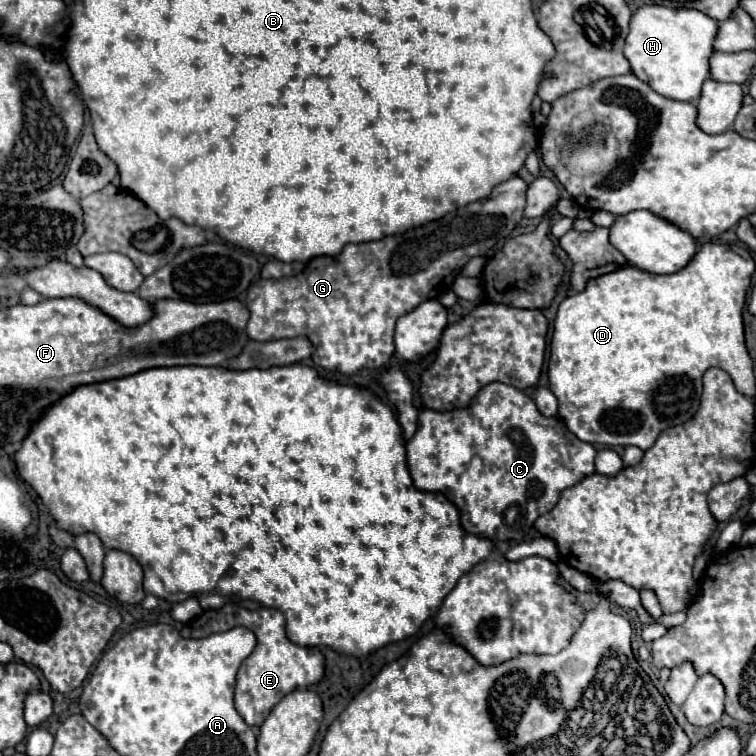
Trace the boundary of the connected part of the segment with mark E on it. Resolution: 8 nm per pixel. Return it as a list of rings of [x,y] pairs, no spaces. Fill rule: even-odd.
[[[227,603],[221,609],[211,609],[187,623],[181,629],[183,637],[201,639],[211,635],[215,629],[231,629],[235,625],[243,625],[251,629],[257,637],[257,647],[251,657],[245,659],[243,667],[237,673],[237,687],[235,687],[235,707],[239,715],[245,719],[247,725],[261,725],[271,709],[291,691],[305,689],[313,683],[319,683],[325,675],[325,657],[319,649],[299,647],[289,641],[285,633],[285,615],[277,609],[257,609],[249,611],[235,603]]]

